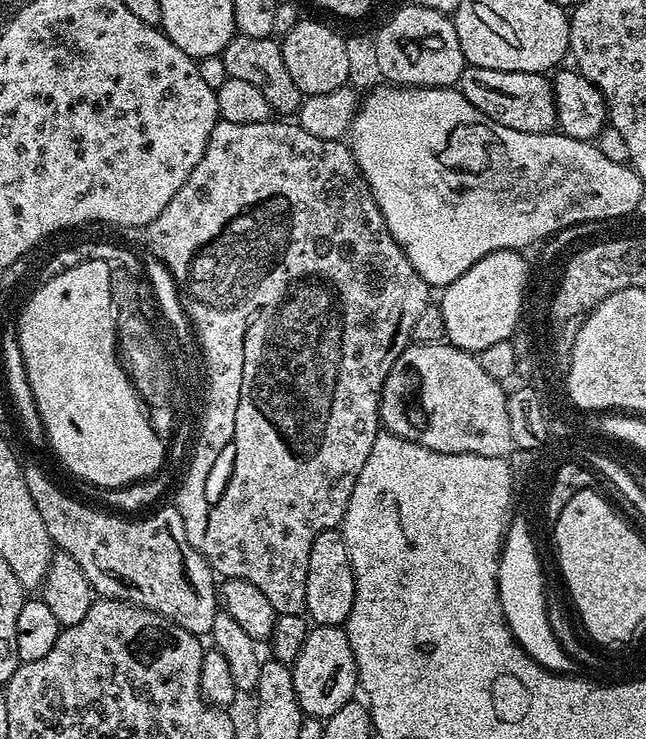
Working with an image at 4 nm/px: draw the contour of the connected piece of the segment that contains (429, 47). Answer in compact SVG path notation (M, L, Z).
M408 2L380 28L376 36L376 68L387 83L401 88L451 88L459 85L466 61L458 42L456 21L447 12L426 10Z

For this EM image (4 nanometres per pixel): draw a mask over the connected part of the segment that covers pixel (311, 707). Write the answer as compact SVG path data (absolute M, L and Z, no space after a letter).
M321 624L309 631L306 642L298 658L291 664L294 680L294 694L305 716L327 718L333 716L342 706L353 699L358 692L354 650L350 650L348 636L343 627L334 624Z

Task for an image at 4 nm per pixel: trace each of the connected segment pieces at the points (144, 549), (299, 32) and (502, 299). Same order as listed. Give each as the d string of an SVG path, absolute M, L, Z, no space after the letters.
M36 464L23 465L26 490L46 522L53 545L70 554L90 582L93 593L105 600L127 600L146 610L162 614L170 622L201 638L212 635L218 611L218 577L186 538L182 514L175 506L157 507L153 516L127 520L124 514L99 512L67 496Z
M301 18L289 33L282 36L280 49L282 59L286 61L286 71L304 96L330 94L330 90L338 90L349 83L352 56L348 53L348 44L330 25L320 20Z
M511 248L491 252L474 262L466 274L443 285L438 307L447 343L463 352L479 354L486 346L494 346L494 342L513 339L525 311L524 287L528 284L528 264L520 256L523 255Z

